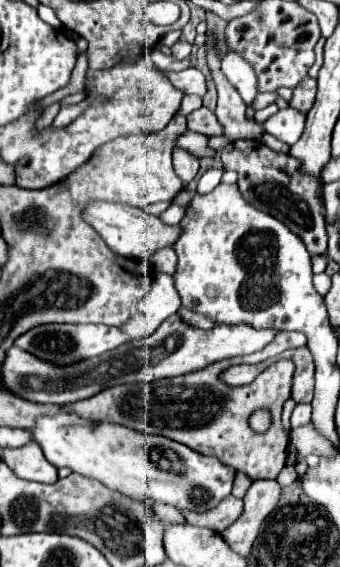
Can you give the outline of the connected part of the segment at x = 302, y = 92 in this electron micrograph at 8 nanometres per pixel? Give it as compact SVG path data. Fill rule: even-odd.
M306 76L294 89L294 95L290 99L290 107L306 113L315 101L317 92L317 80Z

